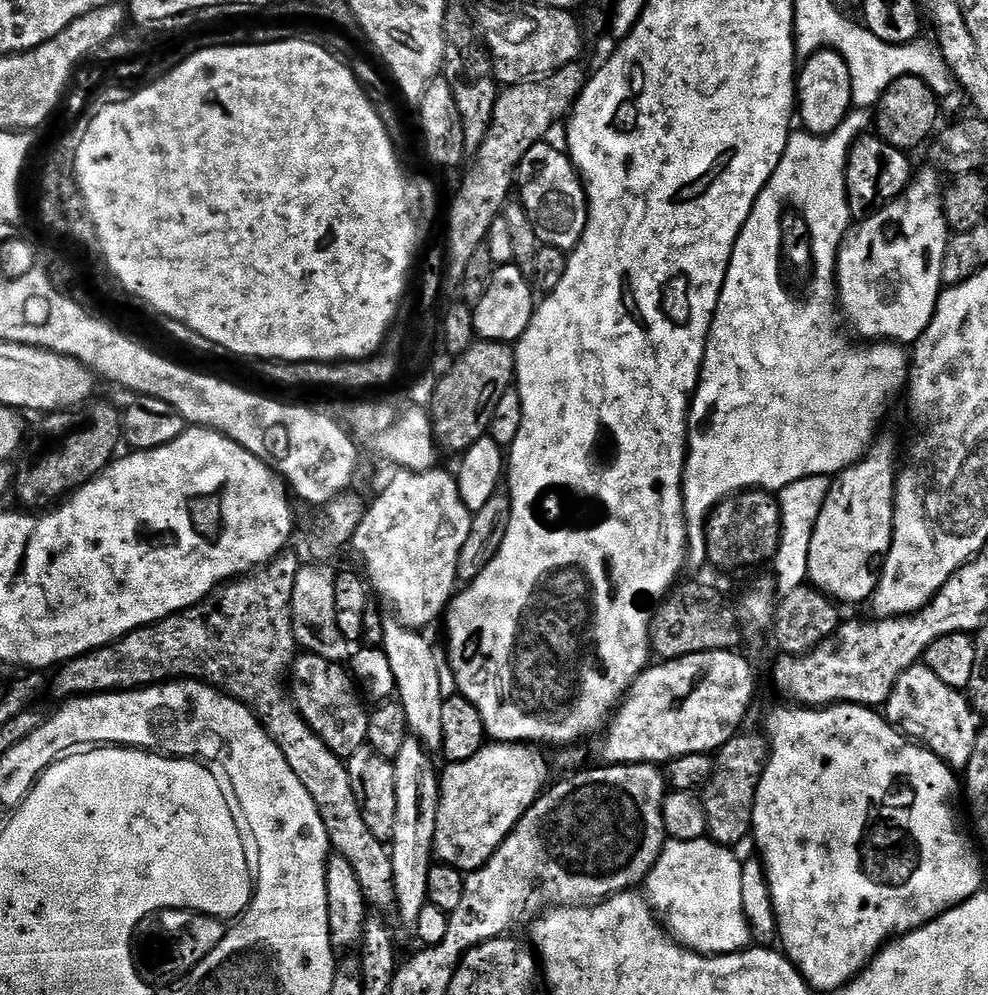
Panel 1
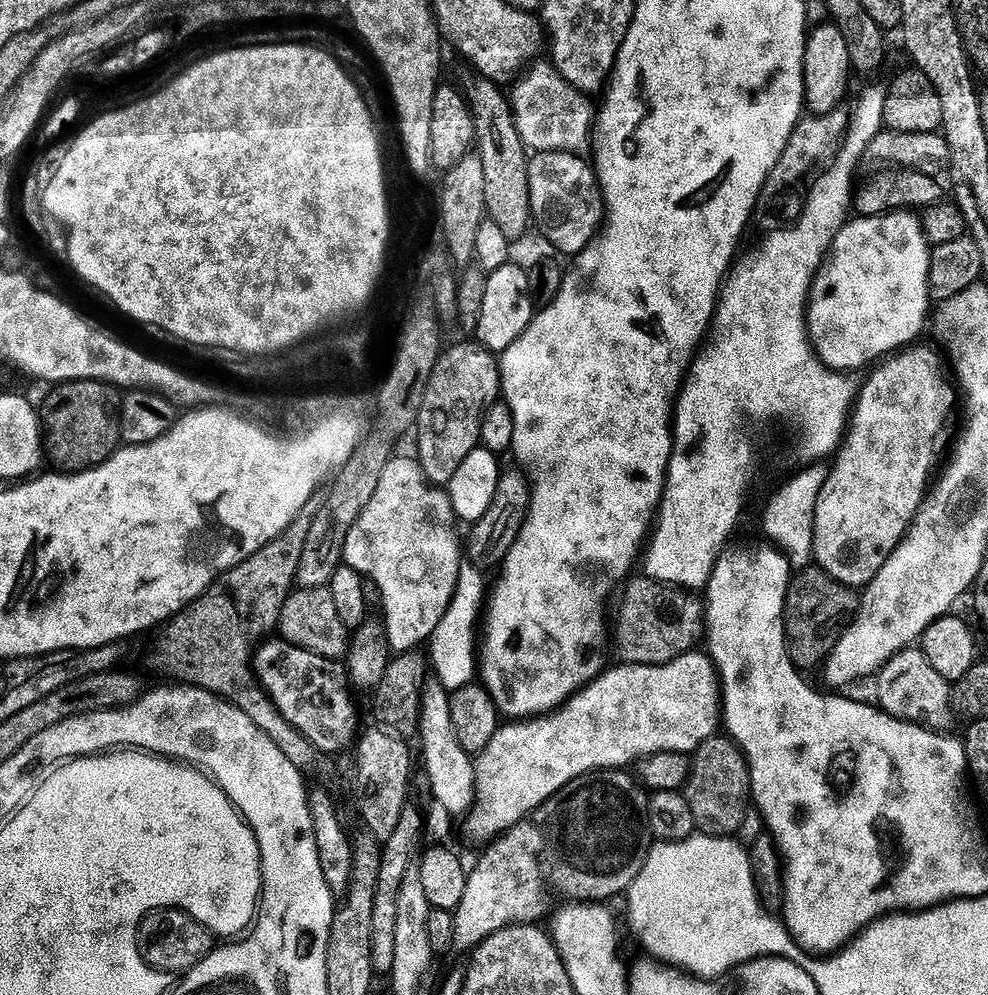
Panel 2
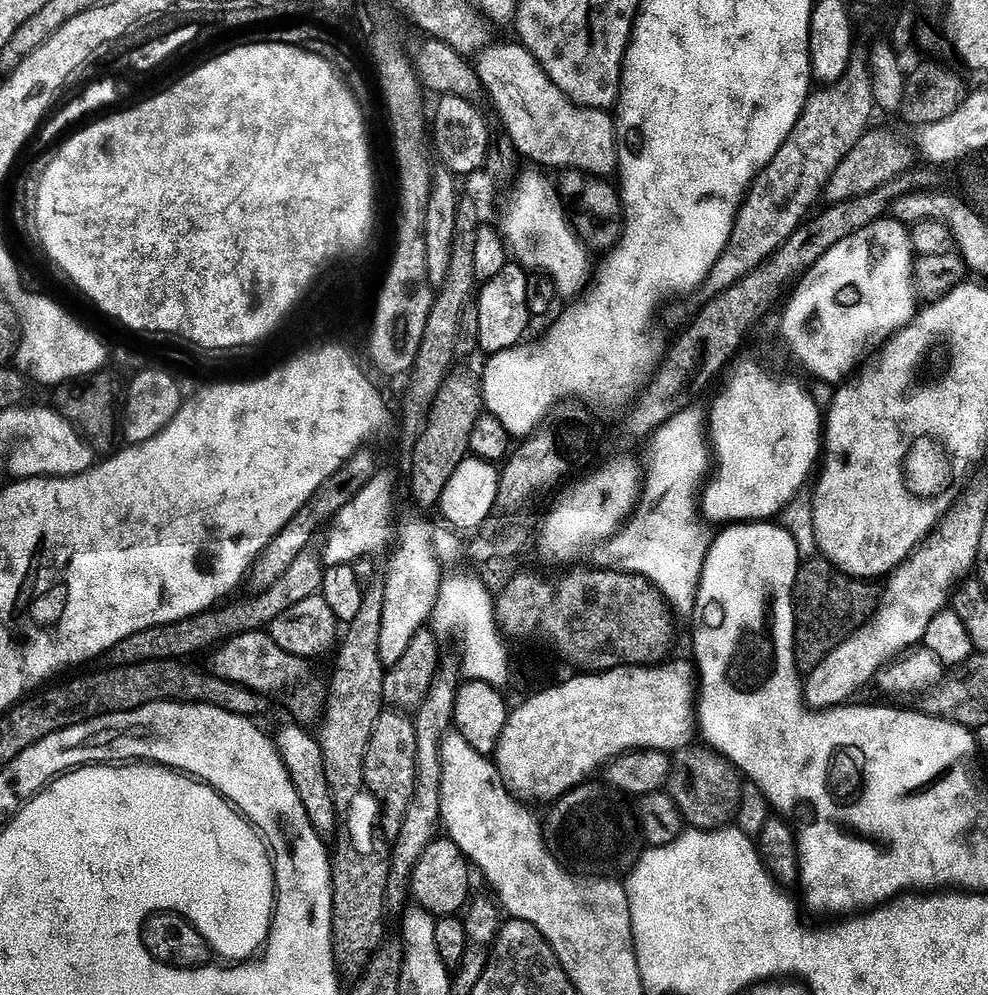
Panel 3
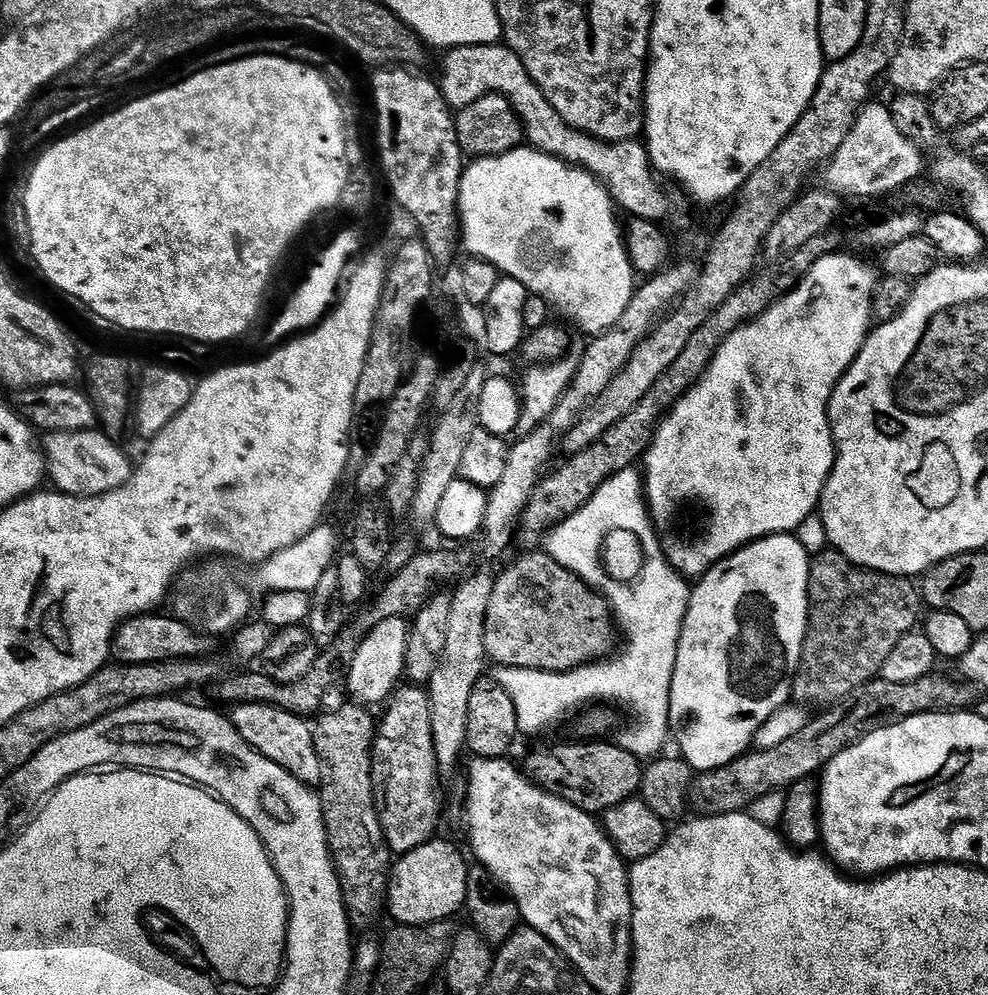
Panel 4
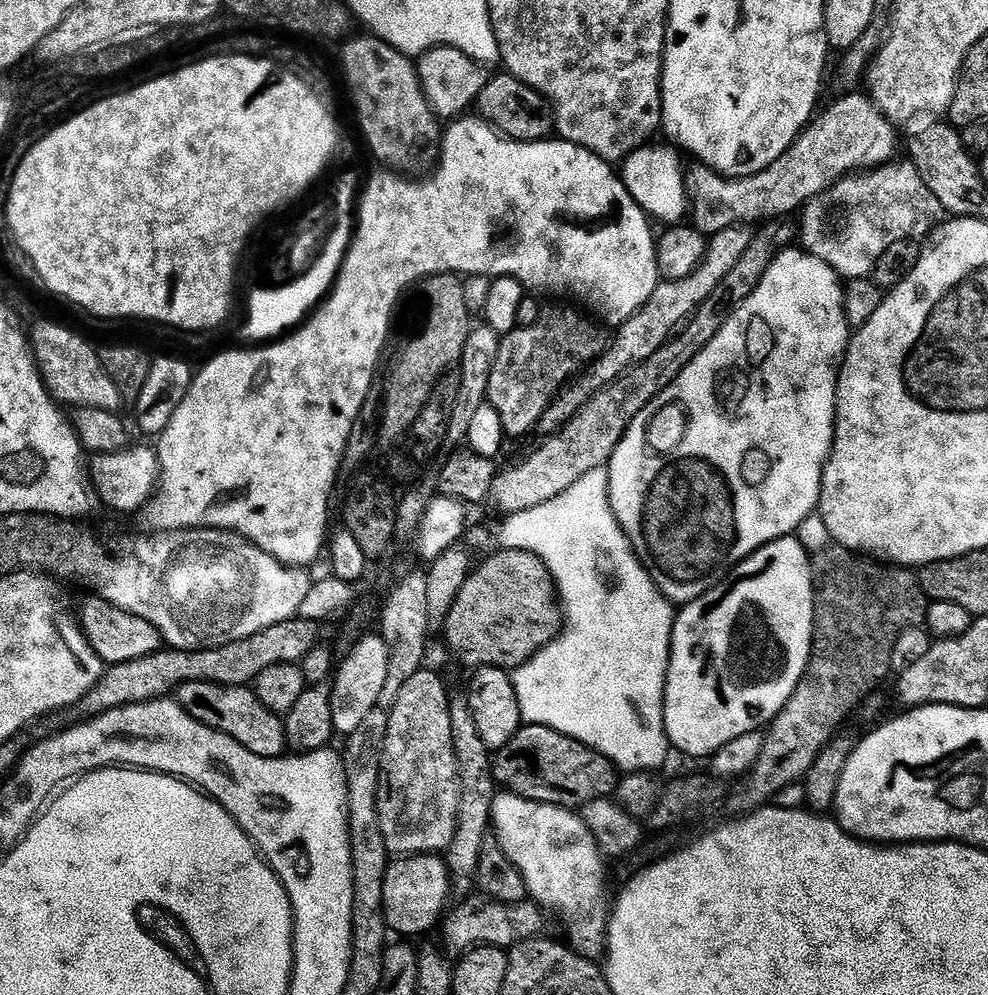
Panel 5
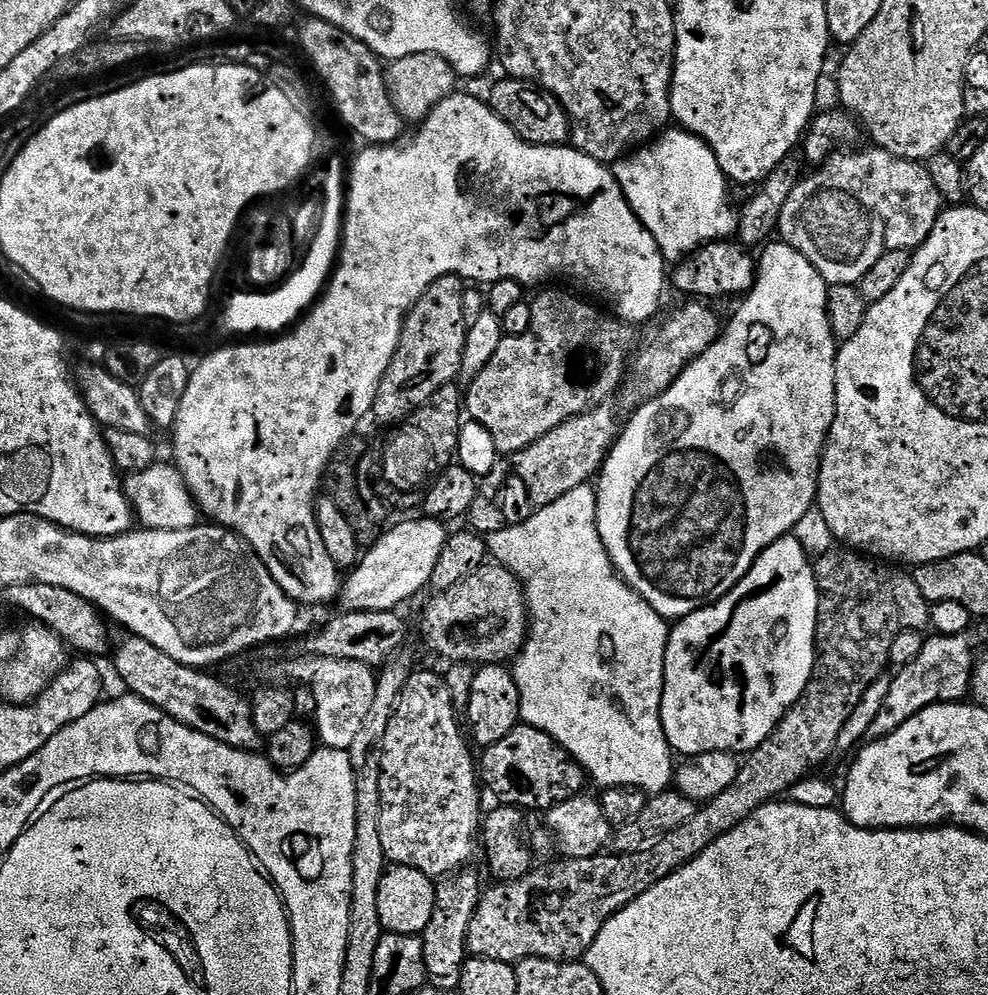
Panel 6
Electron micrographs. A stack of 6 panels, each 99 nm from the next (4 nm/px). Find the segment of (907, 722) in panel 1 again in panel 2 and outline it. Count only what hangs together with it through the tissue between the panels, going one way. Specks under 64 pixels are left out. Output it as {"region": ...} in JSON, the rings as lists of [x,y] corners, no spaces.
{"region":[[[909,646],[889,660],[875,677],[876,700],[881,712],[887,716],[907,718],[912,722],[923,722],[933,730],[948,730],[954,717],[952,707],[953,685],[926,658],[916,646]]]}

